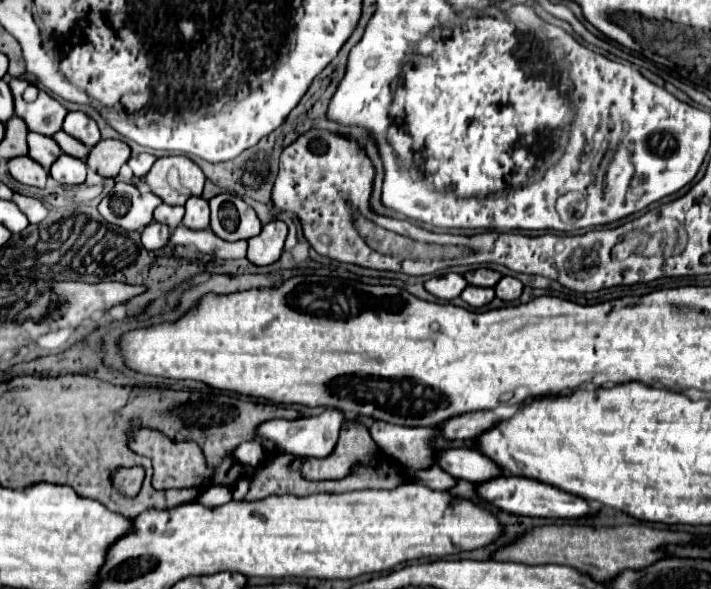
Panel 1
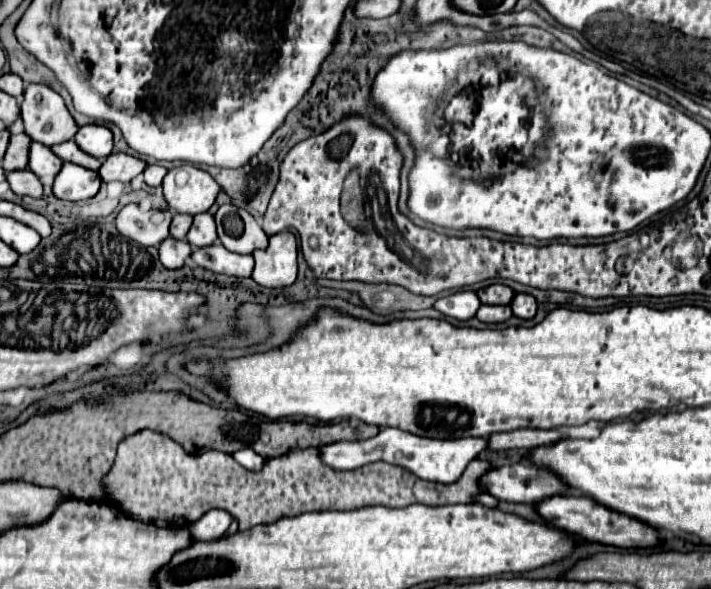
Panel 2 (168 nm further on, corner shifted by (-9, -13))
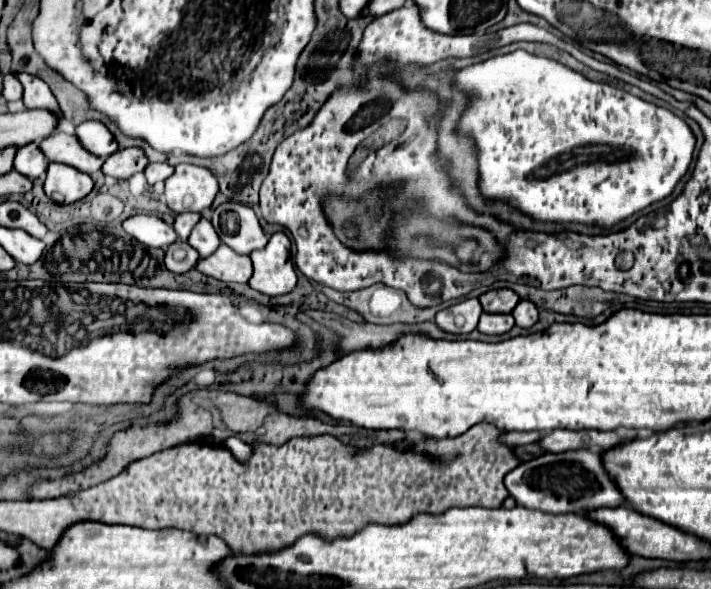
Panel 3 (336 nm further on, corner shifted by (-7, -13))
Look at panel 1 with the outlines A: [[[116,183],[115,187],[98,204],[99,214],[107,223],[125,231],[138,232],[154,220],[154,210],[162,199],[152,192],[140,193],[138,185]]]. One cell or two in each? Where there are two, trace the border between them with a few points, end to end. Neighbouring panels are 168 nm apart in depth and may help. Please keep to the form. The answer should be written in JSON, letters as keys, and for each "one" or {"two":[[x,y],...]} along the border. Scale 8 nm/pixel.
{"A":"one"}

